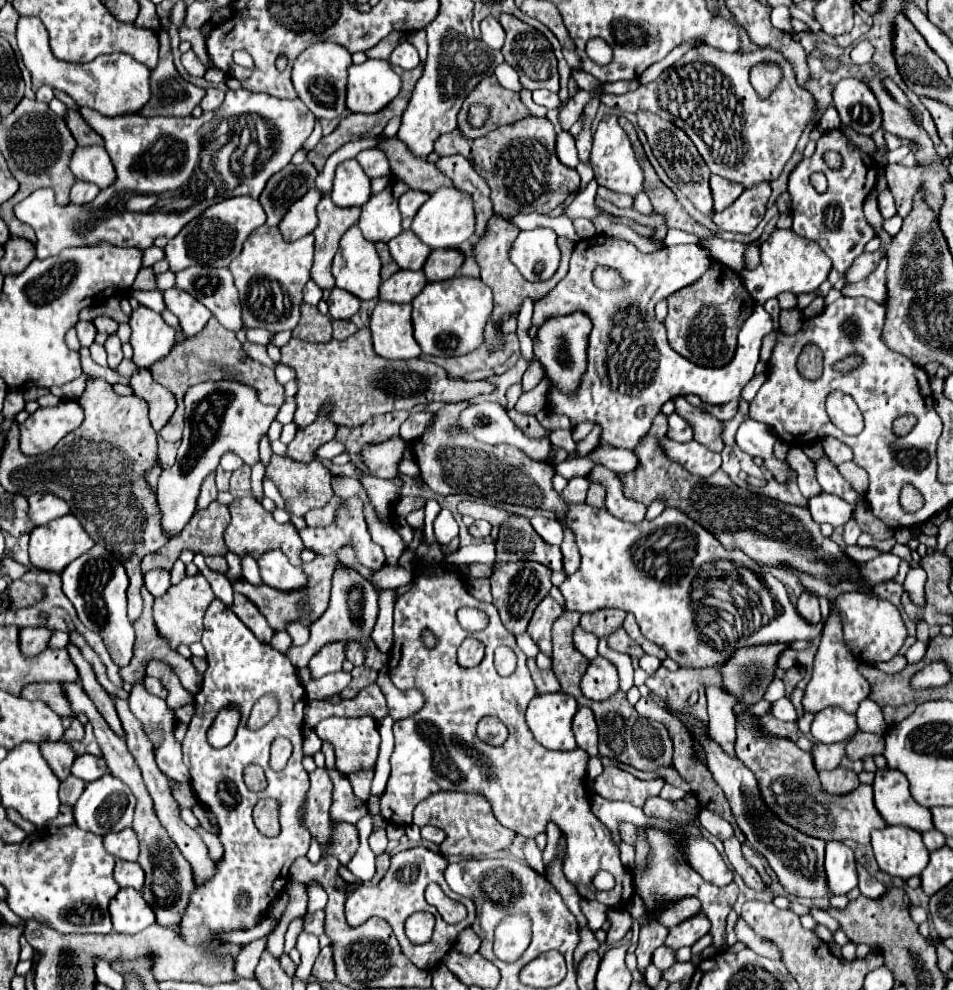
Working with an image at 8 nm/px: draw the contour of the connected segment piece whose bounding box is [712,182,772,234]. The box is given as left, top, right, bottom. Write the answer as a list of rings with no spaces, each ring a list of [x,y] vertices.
[[[758,182],[752,188],[746,188],[738,200],[734,200],[726,210],[712,216],[714,224],[720,230],[750,234],[756,224],[764,218],[766,202],[770,198],[770,182]]]

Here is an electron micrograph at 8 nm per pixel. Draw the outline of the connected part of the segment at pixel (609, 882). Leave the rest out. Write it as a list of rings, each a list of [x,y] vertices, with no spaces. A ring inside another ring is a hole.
[[[599,871],[592,882],[598,891],[608,891],[614,887],[615,879],[612,874],[606,871]]]

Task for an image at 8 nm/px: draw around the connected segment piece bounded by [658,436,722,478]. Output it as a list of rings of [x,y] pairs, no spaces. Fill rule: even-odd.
[[[664,436],[658,440],[658,446],[664,450],[664,454],[670,460],[678,462],[684,470],[700,478],[708,478],[722,464],[722,458],[718,452],[712,452],[708,448],[696,448],[696,440],[680,443]]]

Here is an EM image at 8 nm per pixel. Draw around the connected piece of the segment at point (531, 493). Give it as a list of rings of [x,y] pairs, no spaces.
[[[456,402],[448,404],[442,410],[436,412],[436,426],[424,434],[424,438],[418,438],[414,442],[414,454],[416,462],[422,470],[422,480],[426,486],[430,486],[436,494],[470,494],[478,498],[486,498],[490,502],[506,502],[506,504],[518,504],[528,508],[542,508],[556,514],[558,522],[564,528],[564,542],[562,542],[562,554],[564,554],[564,572],[574,574],[580,566],[580,554],[576,548],[576,540],[572,530],[566,526],[566,502],[562,496],[552,488],[552,478],[556,474],[554,466],[550,462],[538,462],[528,458],[522,450],[512,448],[508,444],[488,446],[482,442],[476,442],[470,434],[456,434],[448,436],[446,428],[452,426],[456,420],[456,414],[468,406],[468,402]]]

